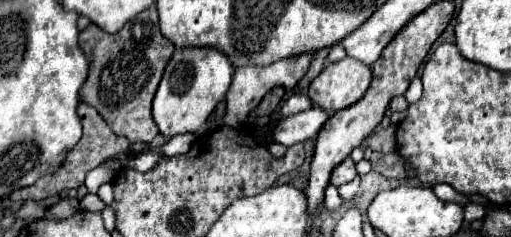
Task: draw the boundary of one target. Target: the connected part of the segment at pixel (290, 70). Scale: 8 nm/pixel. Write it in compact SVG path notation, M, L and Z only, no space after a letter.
M304 53L300 57L292 57L292 59L282 59L282 61L276 61L268 67L242 67L242 69L236 69L234 73L234 79L232 79L232 85L226 93L226 111L224 111L224 117L222 117L222 123L226 127L242 127L250 115L250 111L262 101L262 97L274 89L274 87L284 87L284 89L294 89L296 83L304 77L308 65L310 65L310 59L312 59L312 53Z

